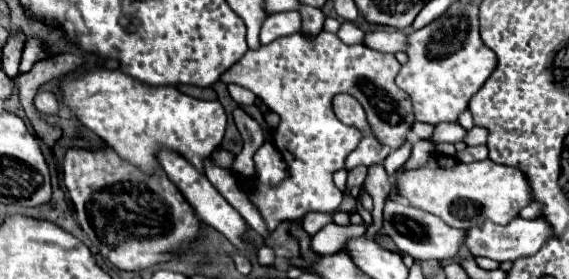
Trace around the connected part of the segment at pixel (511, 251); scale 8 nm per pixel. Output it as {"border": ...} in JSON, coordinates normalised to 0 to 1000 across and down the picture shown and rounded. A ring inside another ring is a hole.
{"border":[[[909,778],[891,806],[852,792],[845,814],[828,814],[821,828],[817,878],[835,921],[859,921],[884,943],[884,935],[909,935],[912,921],[940,914],[968,849],[972,849],[972,821],[965,814],[965,792],[958,778],[940,778],[940,785]]]}

